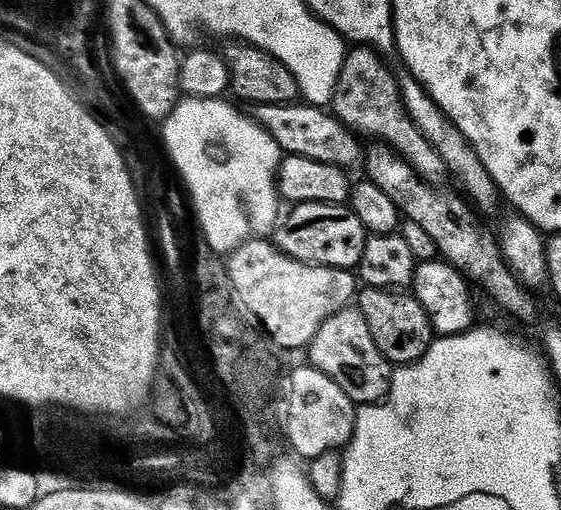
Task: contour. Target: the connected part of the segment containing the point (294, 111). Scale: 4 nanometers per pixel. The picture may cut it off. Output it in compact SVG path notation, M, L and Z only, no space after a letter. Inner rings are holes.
M309 104L271 105L268 109L266 130L283 153L310 158L323 164L351 168L364 156L359 139L333 115Z

